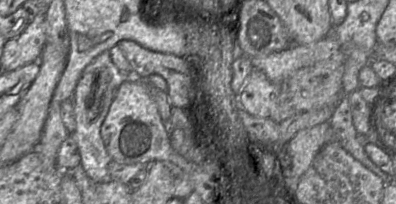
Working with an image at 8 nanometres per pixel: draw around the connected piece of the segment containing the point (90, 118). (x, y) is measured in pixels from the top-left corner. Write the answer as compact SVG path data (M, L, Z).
M109 50L99 54L83 71L73 95L73 115L76 128L69 135L75 140L80 154L80 165L93 182L110 182L108 165L112 162L103 140L100 129L107 116L114 95L127 75L121 72L112 62Z

